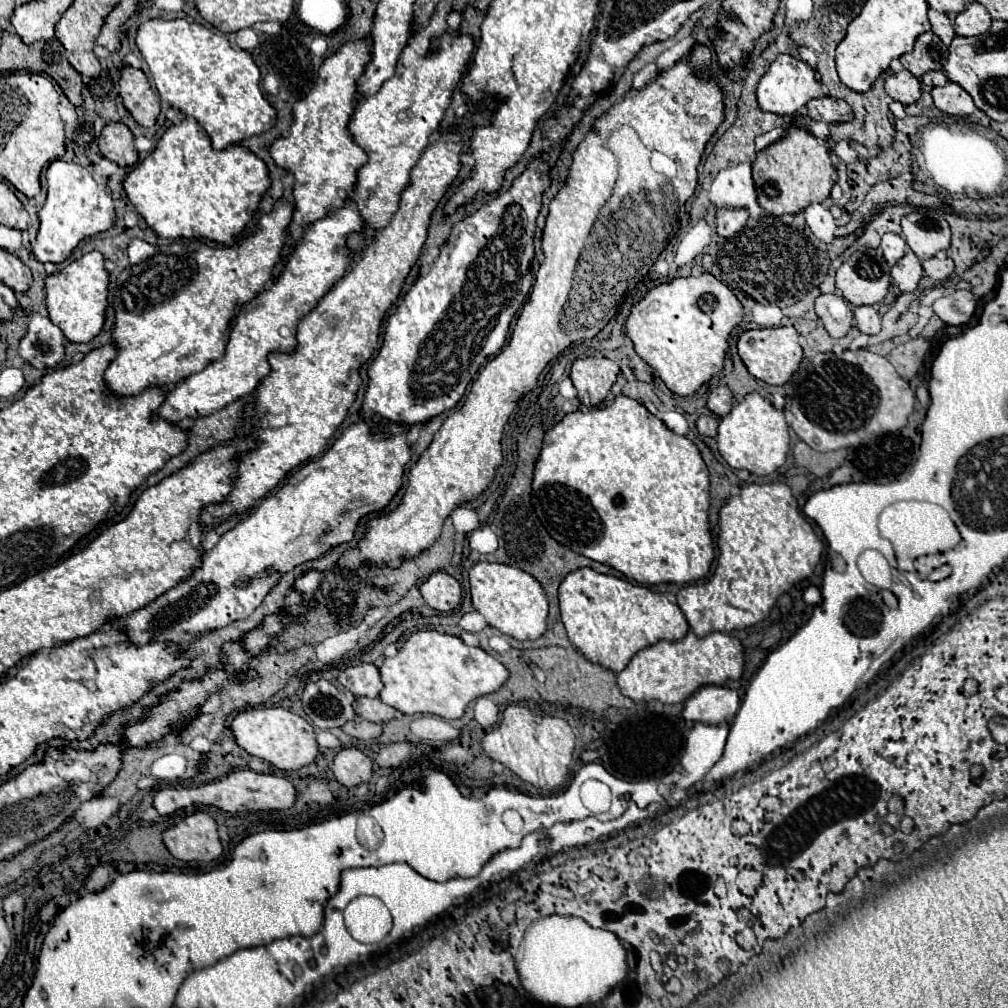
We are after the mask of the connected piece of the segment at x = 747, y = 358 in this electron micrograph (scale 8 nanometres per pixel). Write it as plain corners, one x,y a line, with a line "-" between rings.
771,327
771,329
751,329
741,333
737,341
739,357
743,359
749,373
765,383
783,385
799,369
803,359
803,349
799,345
799,331
795,327

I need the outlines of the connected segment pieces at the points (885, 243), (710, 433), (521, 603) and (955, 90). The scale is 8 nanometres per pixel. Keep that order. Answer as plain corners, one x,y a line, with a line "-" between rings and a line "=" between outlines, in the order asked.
887,233
881,241
881,247
883,247
883,255
885,259
895,265
903,255
905,255
905,249
907,249
907,243
901,235
895,235
895,233
=
701,415
697,419
699,433
707,435
707,437
715,437
717,435
717,425
719,425
719,419
715,415
=
477,563
469,573
473,607
487,623
515,639
539,639
547,631
549,603
541,583
523,569
505,563
=
947,83
943,87
933,87
931,91
935,107
941,109
943,113
949,115
971,115
973,111
977,111
977,107
973,105
973,99
969,97
969,93
965,93
965,89
961,89
961,85
957,83

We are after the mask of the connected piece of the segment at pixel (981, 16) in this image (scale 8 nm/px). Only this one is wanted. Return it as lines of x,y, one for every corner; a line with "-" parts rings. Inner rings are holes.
971,3
963,13
955,17
955,33
961,37
977,37
991,27
991,15
981,3

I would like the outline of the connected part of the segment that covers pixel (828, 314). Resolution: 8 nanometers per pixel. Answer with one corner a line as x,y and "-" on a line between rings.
819,295
815,311
831,337
843,337
853,327
853,309
841,295

